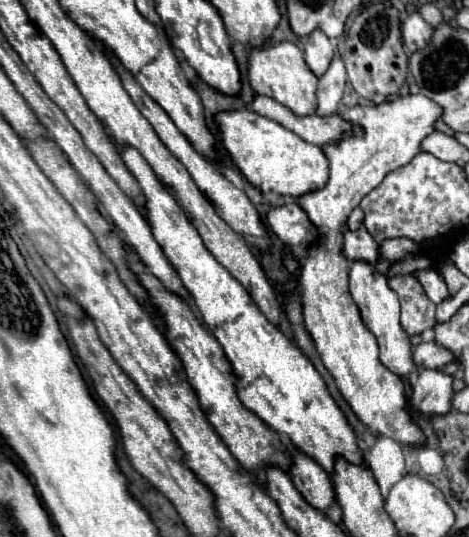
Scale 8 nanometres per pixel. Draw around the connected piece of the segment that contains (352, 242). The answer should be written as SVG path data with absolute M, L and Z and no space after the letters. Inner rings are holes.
M360 227L358 231L344 233L344 255L350 261L362 259L368 263L376 263L380 257L380 245L372 239L372 235L368 235L364 227Z

